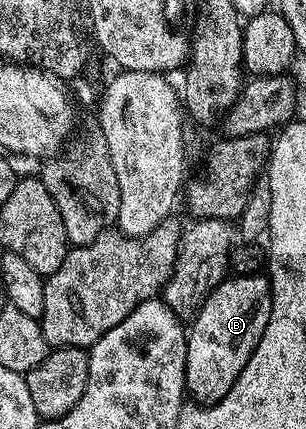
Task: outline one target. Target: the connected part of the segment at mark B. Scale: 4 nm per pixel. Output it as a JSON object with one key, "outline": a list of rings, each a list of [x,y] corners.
{"outline":[[[263,275],[255,276],[228,276],[204,298],[195,317],[190,322],[189,328],[186,330],[185,383],[187,388],[185,393],[192,402],[212,405],[220,401],[233,387],[237,375],[241,375],[245,363],[249,363],[249,355],[253,355],[253,351],[269,323],[269,311],[271,310],[270,280]]]}

